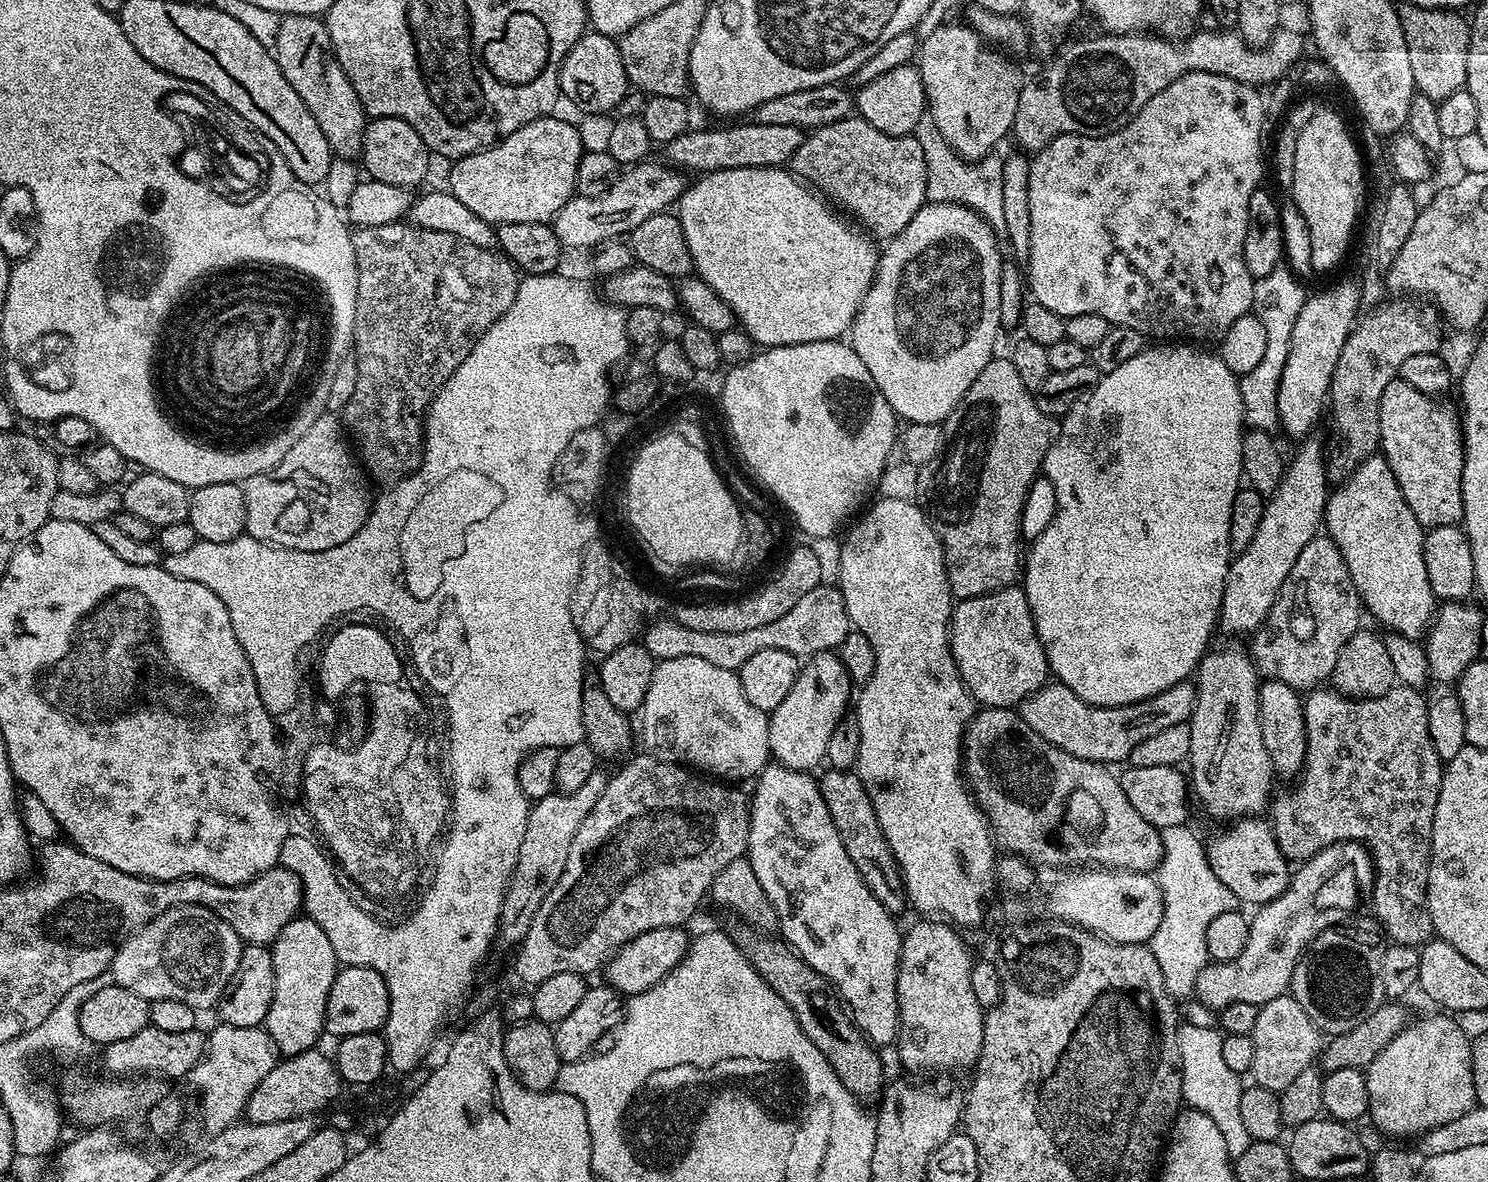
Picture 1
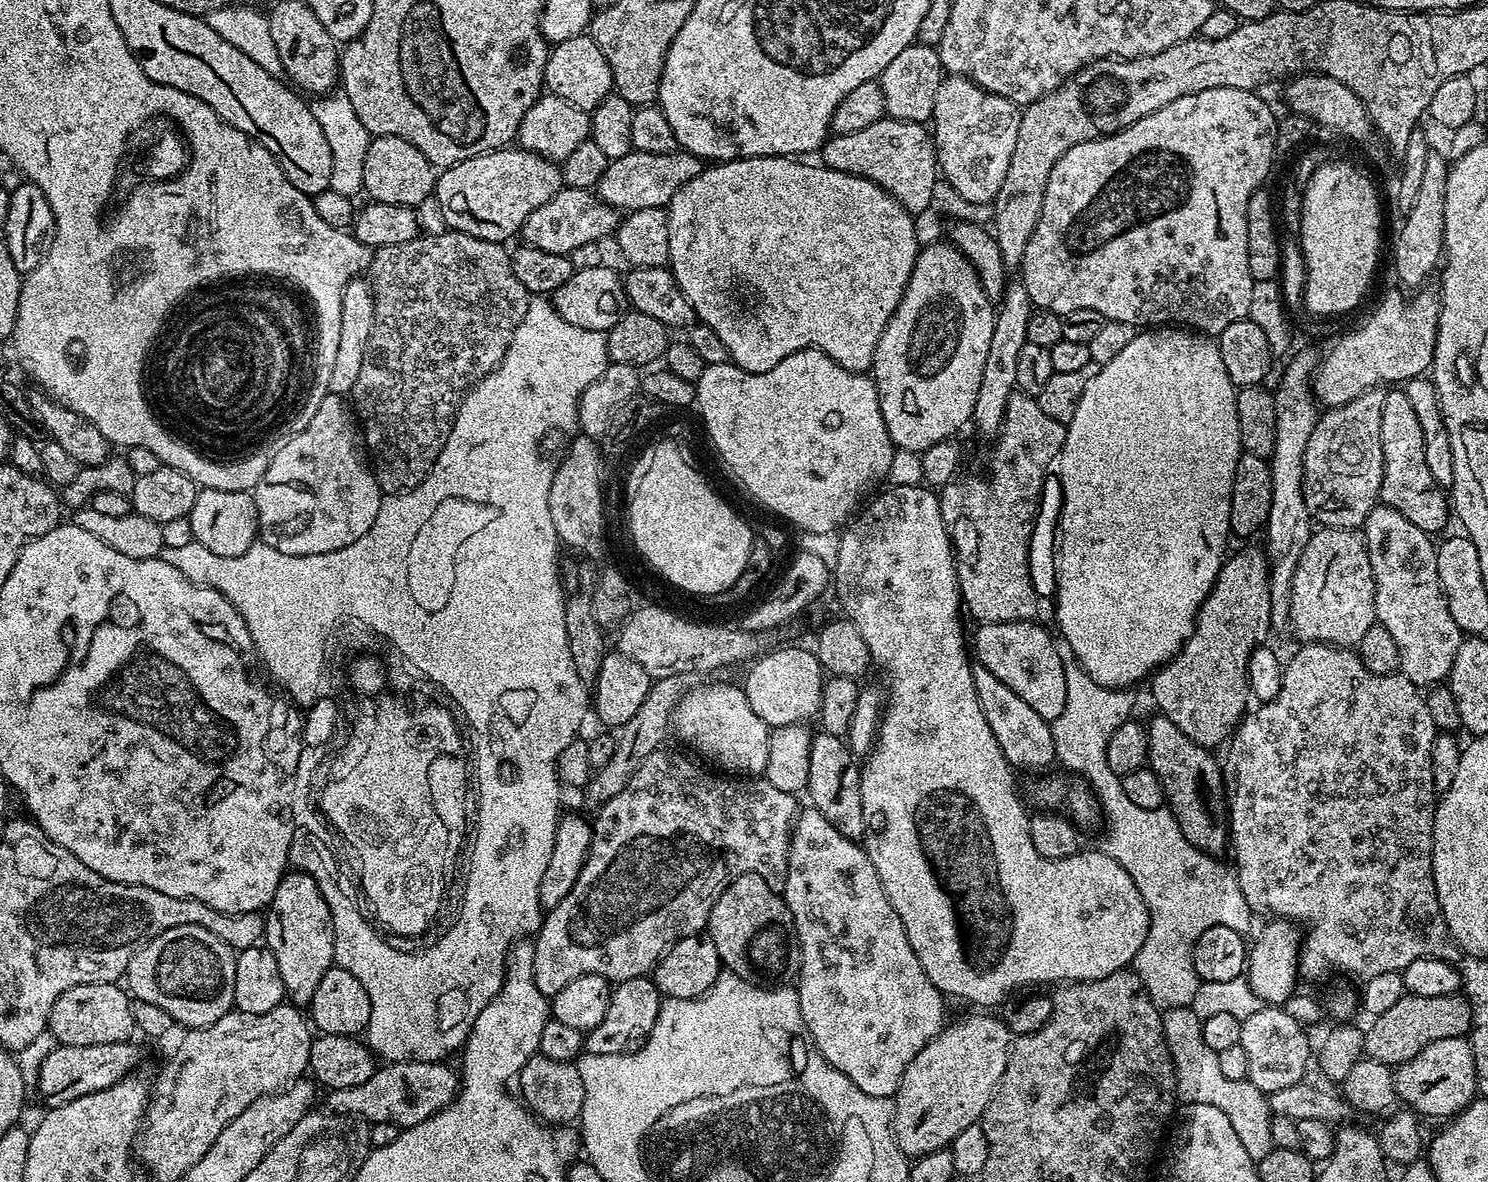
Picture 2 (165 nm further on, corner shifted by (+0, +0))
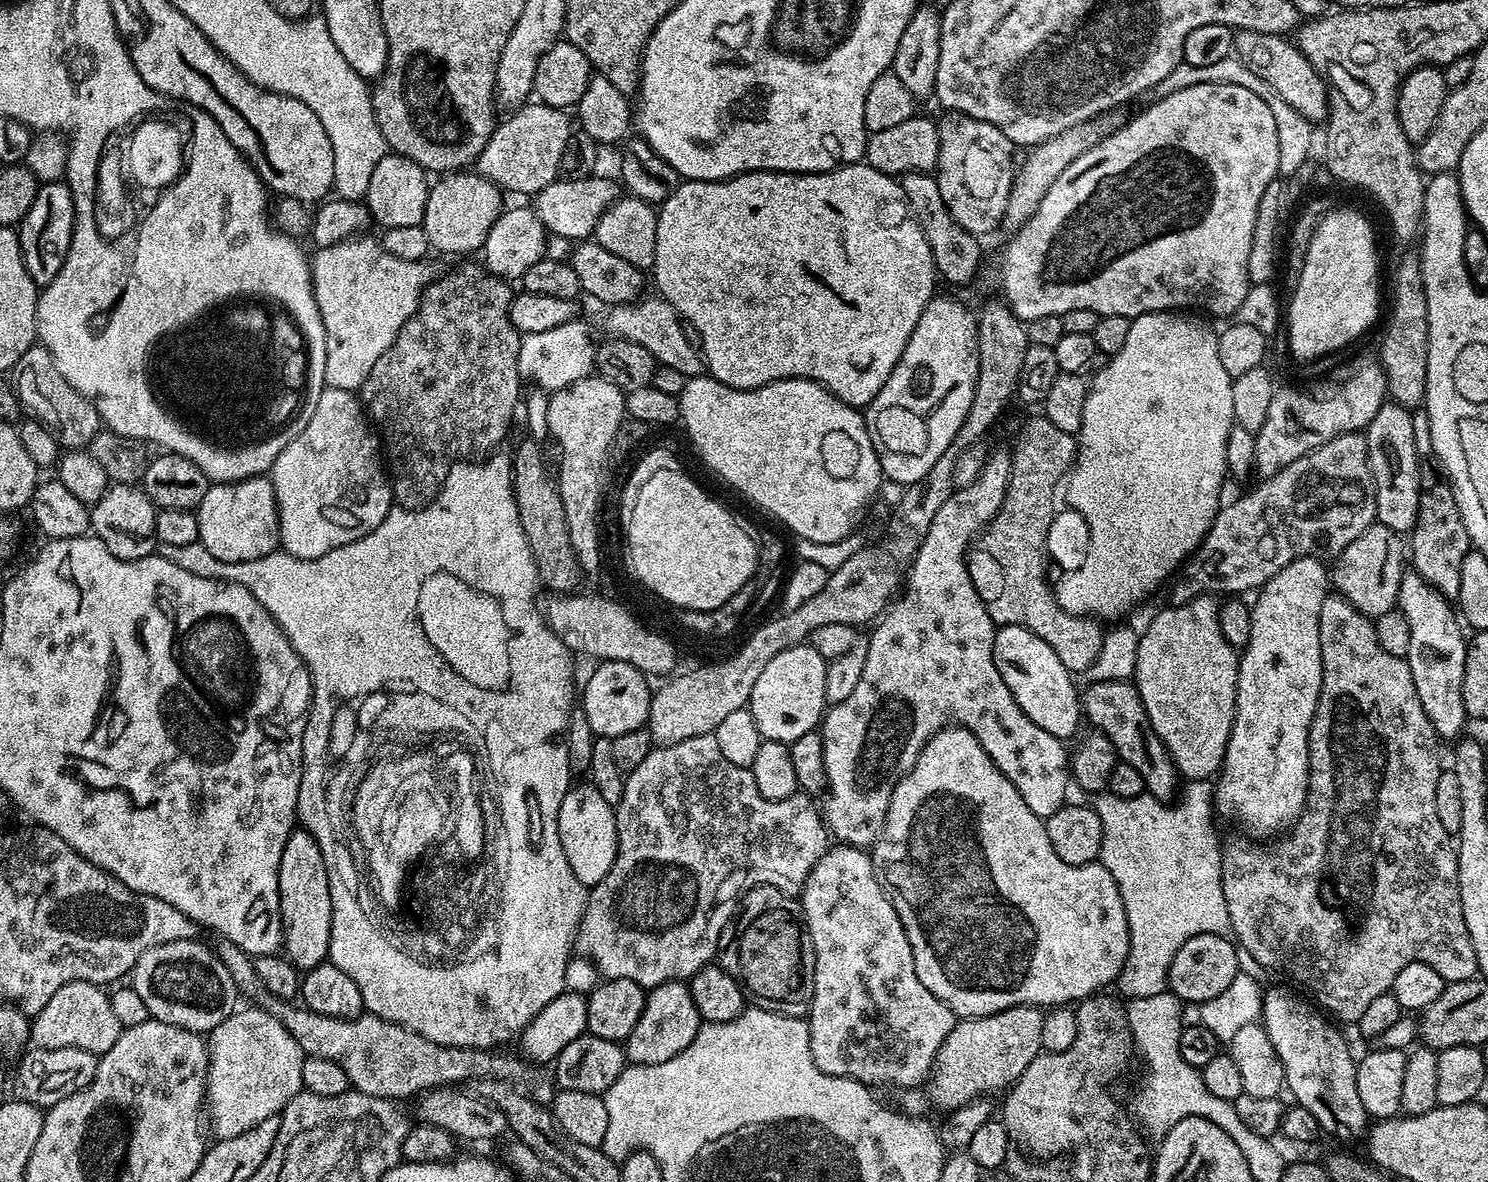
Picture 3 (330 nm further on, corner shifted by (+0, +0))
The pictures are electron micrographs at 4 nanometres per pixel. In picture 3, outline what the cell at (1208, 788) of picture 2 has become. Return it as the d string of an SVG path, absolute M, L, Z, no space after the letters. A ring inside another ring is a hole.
M1097 680L1091 681L1087 686L1089 688L1082 692L1082 712L1087 723L1089 720L1092 723L1089 725L1095 731L1106 734L1106 738L1114 742L1116 755L1123 763L1134 766L1134 770L1142 774L1147 795L1155 796L1157 800L1171 801L1177 795L1178 773L1164 744L1150 726L1150 718L1135 683L1125 680Z

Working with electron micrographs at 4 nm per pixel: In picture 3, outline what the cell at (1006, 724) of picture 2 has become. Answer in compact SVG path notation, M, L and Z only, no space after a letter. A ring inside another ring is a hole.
M989 451L978 478L974 478L974 482L970 482L970 486L956 488L950 494L950 498L946 498L946 502L938 510L938 514L934 514L934 522L930 522L926 534L916 546L916 554L912 557L910 567L906 572L908 593L905 594L904 600L897 599L879 617L878 623L871 629L871 631L873 630L872 636L867 637L866 667L862 669L862 678L858 681L858 687L854 689L854 694L850 694L850 698L845 698L843 702L831 705L822 717L818 731L822 738L822 750L826 758L826 778L828 779L826 795L823 797L825 800L824 804L822 803L822 815L829 833L841 844L850 844L853 848L867 849L876 843L880 831L884 828L890 798L892 791L896 788L896 783L912 769L914 762L918 762L922 750L930 742L932 735L939 732L949 722L970 730L970 734L974 734L974 738L978 738L978 742L982 742L982 750L986 750L986 754L990 754L994 766L998 766L998 770L1002 770L1002 774L1006 774L1006 778L1010 778L1010 782L1014 782L1014 790L1018 790L1018 794L1022 794L1026 806L1030 806L1030 810L1034 810L1034 814L1047 818L1066 804L1064 795L1067 794L1068 788L1070 789L1069 749L1066 747L1065 741L1054 738L1054 734L1046 734L1046 730L1042 730L1042 726L1034 726L1034 722L1030 722L1030 718L1026 718L1022 706L1018 706L1014 694L1010 694L1010 686L1006 686L1006 682L1002 682L1002 674L998 674L998 666L994 666L994 638L996 637L997 625L993 624L990 614L986 614L986 606L982 602L982 598L978 598L978 590L974 590L974 582L970 582L970 574L968 573L968 549L971 548L973 540L992 521L994 514L998 514L998 510L1006 498L1011 469L1011 451Z

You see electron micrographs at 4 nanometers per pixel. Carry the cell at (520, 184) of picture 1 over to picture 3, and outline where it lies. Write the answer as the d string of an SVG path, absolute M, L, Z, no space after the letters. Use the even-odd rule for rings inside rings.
M457 170L451 174L444 174L440 180L431 185L426 198L423 228L431 247L440 252L476 252L479 253L486 242L486 234L490 234L490 226L500 217L501 189L493 181L488 180L476 170Z

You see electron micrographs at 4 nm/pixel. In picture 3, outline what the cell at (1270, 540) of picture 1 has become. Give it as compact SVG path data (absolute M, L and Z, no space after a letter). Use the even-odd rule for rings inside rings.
M1215 595L1199 596L1189 602L1189 604L1172 604L1167 606L1148 624L1148 629L1140 632L1140 641L1138 642L1138 662L1136 663L1136 675L1134 683L1141 695L1141 700L1146 708L1146 714L1150 718L1150 726L1154 734L1164 744L1164 749L1168 751L1168 757L1172 759L1172 764L1176 767L1177 773L1185 781L1189 780L1212 780L1213 777L1221 771L1226 746L1230 742L1230 730L1234 726L1234 714L1236 713L1236 683L1238 682L1238 663L1237 649L1226 642L1226 638L1220 629L1220 613L1218 611L1218 600Z

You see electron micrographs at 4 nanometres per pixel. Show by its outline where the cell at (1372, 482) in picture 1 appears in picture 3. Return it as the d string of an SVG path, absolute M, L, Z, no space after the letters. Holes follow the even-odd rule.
M1414 570L1405 571L1396 603L1410 626L1410 650L1406 659L1414 678L1414 690L1418 690L1418 702L1422 702L1422 710L1426 710L1426 718L1430 718L1437 737L1441 741L1455 741L1463 733L1460 731L1464 728L1464 720L1469 719L1462 702L1462 674L1466 670L1468 641L1457 609Z

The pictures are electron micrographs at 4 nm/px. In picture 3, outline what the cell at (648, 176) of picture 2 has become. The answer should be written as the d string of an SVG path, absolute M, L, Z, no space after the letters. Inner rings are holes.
M601 174L586 178L557 178L534 196L534 211L542 222L545 232L553 237L561 236L571 242L584 242L595 233L598 218L618 198L617 181L607 180ZM616 183L616 184L615 184ZM556 235L556 236L555 236Z

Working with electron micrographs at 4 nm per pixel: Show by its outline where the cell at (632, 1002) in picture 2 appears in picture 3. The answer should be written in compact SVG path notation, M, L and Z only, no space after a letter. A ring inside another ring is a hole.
M667 980L657 988L647 989L642 1018L638 1018L638 1026L630 1030L626 1041L627 1059L633 1065L670 1062L670 1058L688 1048L698 1034L701 1023L698 1006L694 1006L694 998L685 981Z

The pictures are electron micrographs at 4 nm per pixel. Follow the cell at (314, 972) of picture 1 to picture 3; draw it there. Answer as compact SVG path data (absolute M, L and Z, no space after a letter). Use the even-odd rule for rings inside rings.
M294 830L286 838L282 862L278 870L280 917L284 927L283 955L297 970L307 970L328 960L330 930L332 929L332 903L330 878L318 842L305 830Z

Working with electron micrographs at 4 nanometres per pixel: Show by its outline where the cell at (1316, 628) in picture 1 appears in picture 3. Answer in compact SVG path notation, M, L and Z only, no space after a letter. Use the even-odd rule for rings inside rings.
M1371 524L1335 557L1336 565L1331 565L1331 587L1364 616L1375 618L1397 607L1398 590L1406 571L1406 548L1400 545L1400 540L1398 533L1385 524Z

